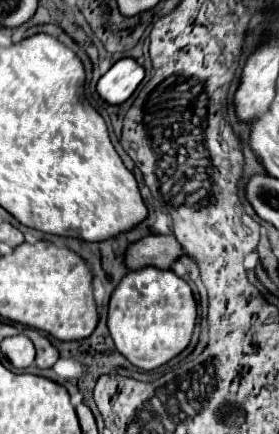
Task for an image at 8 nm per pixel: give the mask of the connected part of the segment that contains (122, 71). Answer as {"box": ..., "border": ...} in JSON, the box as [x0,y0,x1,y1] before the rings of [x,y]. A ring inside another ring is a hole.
{"box":[97,59,145,105],"border":[[[119,59],[97,83],[97,93],[113,105],[125,103],[145,77],[145,69],[135,59]]]}

